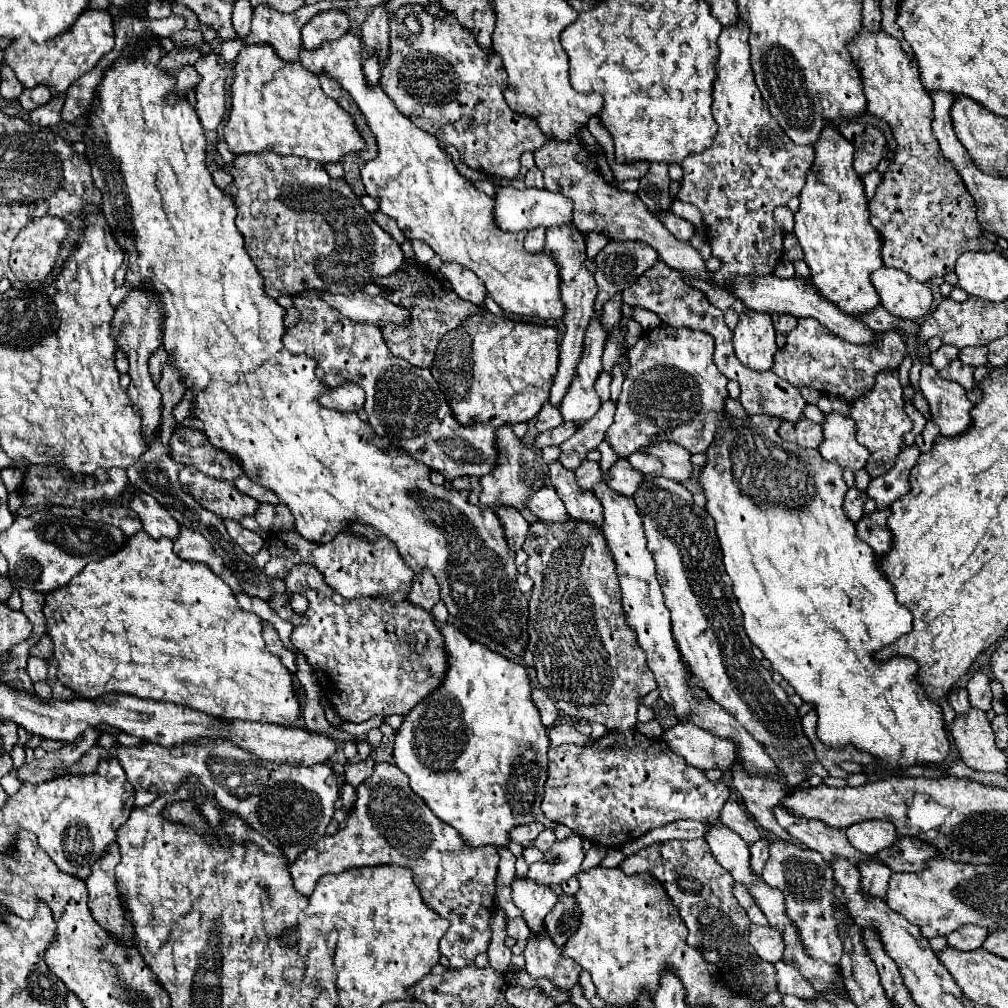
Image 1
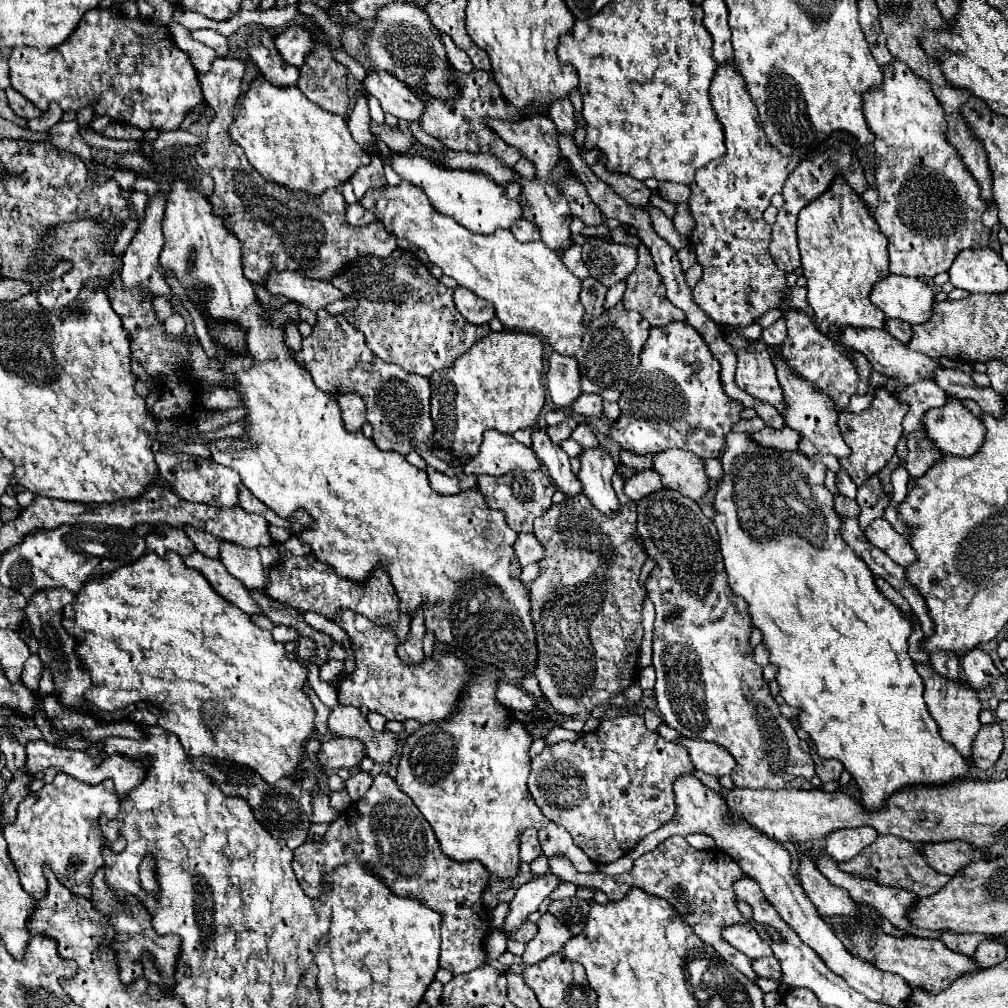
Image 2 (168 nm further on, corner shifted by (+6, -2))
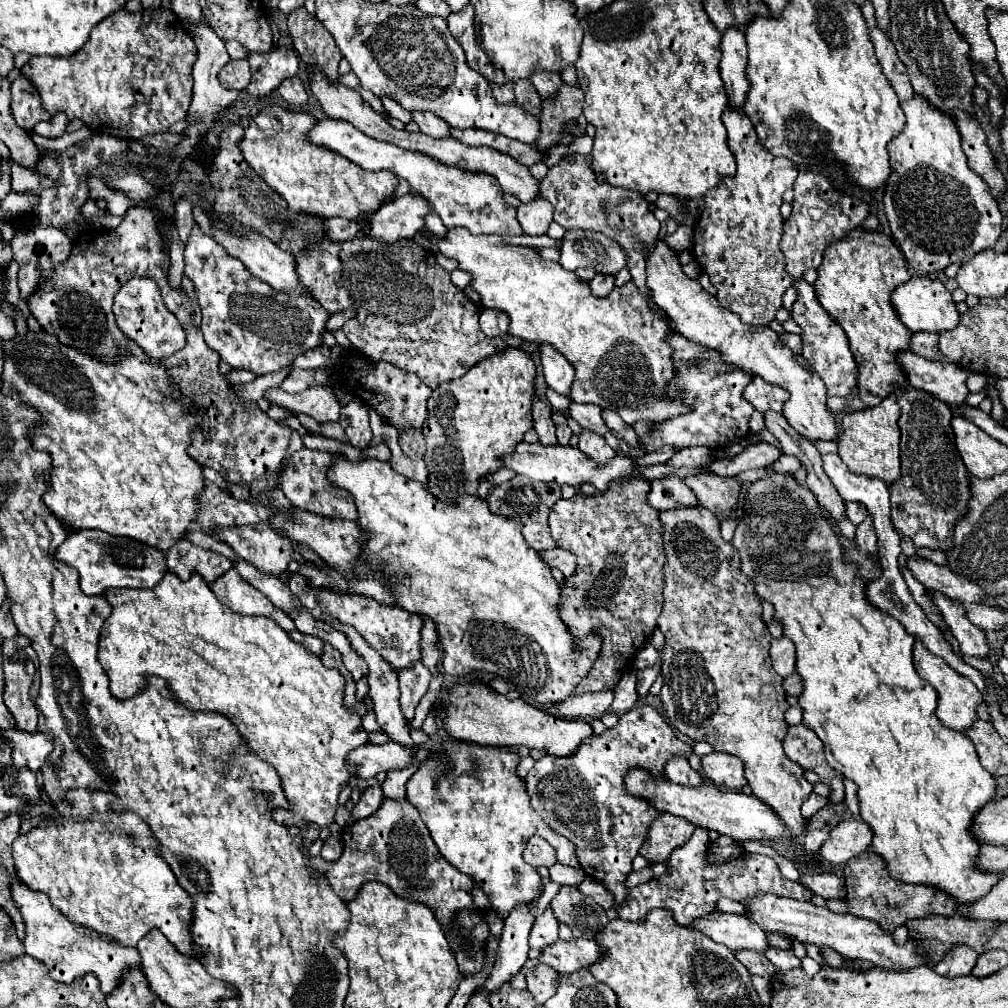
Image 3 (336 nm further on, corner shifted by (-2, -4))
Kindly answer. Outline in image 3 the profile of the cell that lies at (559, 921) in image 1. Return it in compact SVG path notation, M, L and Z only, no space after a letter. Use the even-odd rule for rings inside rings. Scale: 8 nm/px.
M560 887L558 895L550 901L550 907L558 919L572 929L574 937L594 939L606 925L606 911L590 897L582 895L578 887Z

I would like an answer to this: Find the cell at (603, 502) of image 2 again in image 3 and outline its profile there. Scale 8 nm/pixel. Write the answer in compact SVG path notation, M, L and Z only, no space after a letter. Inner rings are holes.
M582 431L580 433L580 443L578 443L578 449L584 451L590 459L594 459L596 463L604 465L608 463L610 459L614 459L614 449L606 443L606 439L594 431Z

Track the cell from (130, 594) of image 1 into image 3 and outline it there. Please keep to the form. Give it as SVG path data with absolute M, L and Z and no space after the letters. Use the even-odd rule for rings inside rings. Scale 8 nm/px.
M166 573L164 579L154 587L154 589L140 589L135 591L135 589L129 588L116 588L109 589L106 591L106 599L108 603L112 605L112 615L106 619L104 627L102 627L102 633L100 633L100 645L98 645L98 661L100 665L104 665L102 669L106 671L108 679L110 679L110 693L116 697L116 699L130 699L132 695L136 695L138 691L144 689L144 675L146 673L152 673L156 677L162 677L166 683L168 683L168 691L172 691L174 699L178 703L184 703L186 707L192 707L196 711L214 711L214 713L220 713L224 715L226 719L230 719L244 745L256 753L260 759L264 759L266 763L270 763L276 773L282 777L282 789L290 801L290 805L294 807L294 813L292 817L298 817L298 821L304 821L304 823L316 823L318 827L326 827L332 823L332 817L338 809L338 793L342 791L344 785L350 783L352 777L356 777L356 767L352 763L346 761L348 753L356 747L362 747L368 743L368 731L364 731L362 727L362 719L360 715L354 711L354 709L348 709L344 705L344 689L346 689L346 677L338 671L338 669L328 669L322 665L322 661L312 655L310 651L306 651L302 645L294 643L288 633L278 627L272 619L268 617L246 617L246 615L240 615L240 613L234 613L230 611L228 607L224 607L216 595L210 591L208 583L204 579L200 579L200 575L192 575L190 581L180 581L174 573Z

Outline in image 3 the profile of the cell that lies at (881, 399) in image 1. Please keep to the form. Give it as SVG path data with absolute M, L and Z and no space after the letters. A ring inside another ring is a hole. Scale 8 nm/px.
M888 395L882 399L880 405L846 413L840 421L842 433L838 435L838 453L840 459L848 465L848 469L856 475L868 475L878 477L886 481L888 485L900 479L900 429L898 429L898 417L900 417L900 405L896 395Z

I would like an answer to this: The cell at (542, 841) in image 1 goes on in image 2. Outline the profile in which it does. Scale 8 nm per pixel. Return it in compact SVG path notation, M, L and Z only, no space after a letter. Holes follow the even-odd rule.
M668 837L662 841L654 851L644 853L640 859L634 861L632 871L624 875L604 875L600 871L594 871L590 875L578 873L572 869L572 861L568 861L566 855L554 855L548 857L550 871L562 877L562 881L570 881L574 885L586 885L596 887L606 893L610 901L622 899L630 887L640 887L650 895L666 899L682 917L684 921L694 929L694 933L708 945L716 949L716 953L726 959L730 965L734 965L740 973L744 973L750 981L758 981L758 975L752 969L752 961L734 949L728 941L722 937L722 929L734 923L742 923L740 911L736 907L736 899L732 893L732 883L742 877L742 869L732 861L726 853L720 853L718 849L712 851L698 851L686 843L684 837Z

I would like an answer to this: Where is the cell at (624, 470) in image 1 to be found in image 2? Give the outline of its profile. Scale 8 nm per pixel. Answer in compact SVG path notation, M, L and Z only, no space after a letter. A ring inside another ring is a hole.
M652 469L634 473L632 477L628 477L628 481L624 481L624 493L632 501L640 501L642 497L646 497L648 493L654 493L660 487L662 487L660 477L656 473L652 473Z

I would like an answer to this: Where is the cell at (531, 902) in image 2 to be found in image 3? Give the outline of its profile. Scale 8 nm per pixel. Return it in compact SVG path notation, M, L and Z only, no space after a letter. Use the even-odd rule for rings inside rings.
M520 905L504 919L504 929L500 935L500 943L496 949L496 961L490 969L488 979L484 981L484 987L488 991L498 991L504 983L510 983L510 979L520 973L528 959L528 933L534 923L532 907Z

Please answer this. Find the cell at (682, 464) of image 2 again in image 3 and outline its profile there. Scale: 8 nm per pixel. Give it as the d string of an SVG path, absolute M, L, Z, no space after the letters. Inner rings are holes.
M700 473L684 479L684 483L696 493L700 505L712 513L730 513L738 507L738 479L724 479L712 473Z

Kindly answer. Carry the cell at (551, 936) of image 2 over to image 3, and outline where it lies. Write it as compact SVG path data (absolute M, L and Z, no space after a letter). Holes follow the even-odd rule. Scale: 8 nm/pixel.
M574 939L570 943L556 941L552 947L546 947L538 959L558 973L574 973L580 969L588 969L592 963L598 963L602 955L604 953L596 941Z

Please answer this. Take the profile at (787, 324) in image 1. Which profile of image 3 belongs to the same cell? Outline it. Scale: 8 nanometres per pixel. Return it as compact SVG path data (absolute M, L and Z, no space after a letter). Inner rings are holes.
M782 333L780 335L780 341L790 347L794 353L800 353L802 351L802 337L800 335L792 335L792 333Z

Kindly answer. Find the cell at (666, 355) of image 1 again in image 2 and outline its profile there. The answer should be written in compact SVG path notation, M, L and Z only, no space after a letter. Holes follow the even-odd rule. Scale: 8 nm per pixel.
M672 323L650 329L650 337L640 353L640 365L636 367L624 393L620 395L618 405L622 415L608 431L608 439L618 443L620 449L632 451L636 455L646 455L646 453L654 455L678 447L692 451L702 459L718 457L720 449L724 447L724 435L732 431L734 423L740 421L738 415L744 409L742 403L730 399L724 393L720 383L720 365L712 357L704 339L688 323Z

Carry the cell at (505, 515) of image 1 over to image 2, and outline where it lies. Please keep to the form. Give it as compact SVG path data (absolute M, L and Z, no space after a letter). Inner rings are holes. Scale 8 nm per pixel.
M518 533L516 543L514 543L514 551L516 551L522 567L528 563L540 561L544 557L544 547L538 543L538 539L532 533Z

